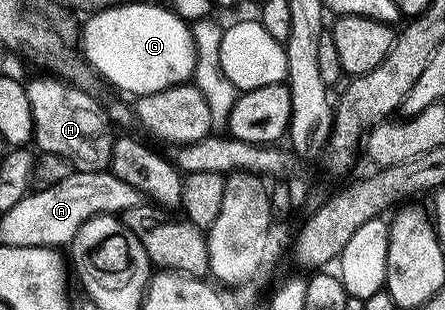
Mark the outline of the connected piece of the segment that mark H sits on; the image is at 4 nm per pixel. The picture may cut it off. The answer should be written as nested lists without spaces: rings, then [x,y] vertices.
[[[57,77],[42,78],[46,79],[34,79],[26,83],[28,101],[32,105],[37,150],[42,155],[55,155],[72,161],[75,172],[110,171],[116,128],[110,122],[105,106]]]

